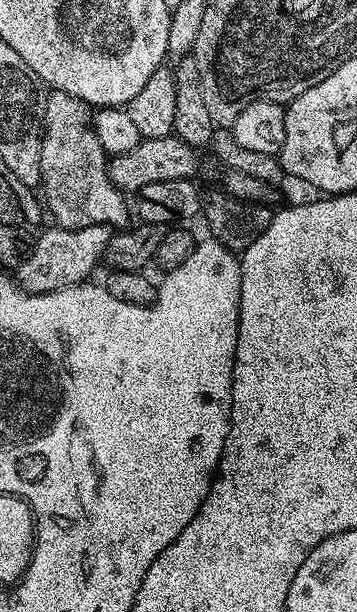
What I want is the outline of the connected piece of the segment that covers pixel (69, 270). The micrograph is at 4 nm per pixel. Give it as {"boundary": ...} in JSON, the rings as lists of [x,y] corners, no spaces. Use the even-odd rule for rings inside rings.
{"boundary":[[[51,225],[43,236],[34,240],[30,257],[16,268],[16,280],[31,295],[86,284],[95,266],[103,263],[105,245],[109,245],[112,234],[112,228],[101,225],[89,225],[81,229]]]}

